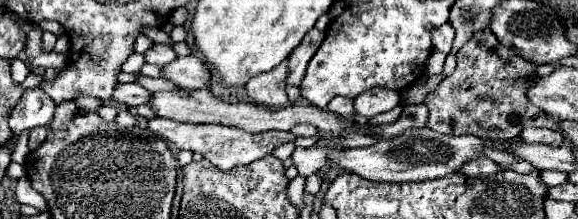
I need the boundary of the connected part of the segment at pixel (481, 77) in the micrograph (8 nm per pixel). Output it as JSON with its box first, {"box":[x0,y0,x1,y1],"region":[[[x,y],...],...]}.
{"box":[425,29,561,141],"region":[[[489,29],[473,33],[455,57],[455,71],[425,97],[425,105],[429,109],[429,129],[449,135],[475,135],[493,141],[515,139],[525,127],[561,131],[559,119],[547,115],[527,99],[527,91],[537,77],[537,65],[515,55],[509,47],[503,47]]]}

